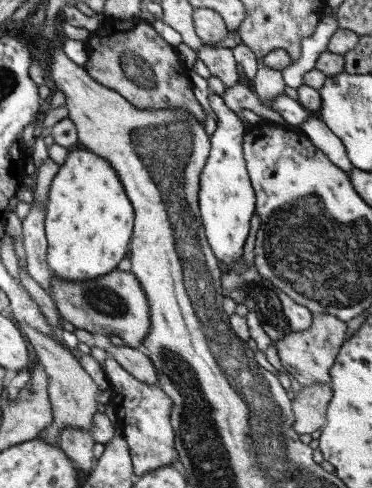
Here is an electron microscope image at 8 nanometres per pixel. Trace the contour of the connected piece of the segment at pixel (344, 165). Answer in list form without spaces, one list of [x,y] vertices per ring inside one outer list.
[[[313,116],[313,118],[305,120],[305,124],[301,124],[299,128],[309,136],[309,140],[313,142],[313,146],[317,146],[327,156],[327,160],[331,164],[335,164],[343,172],[351,174],[353,166],[351,166],[351,162],[345,156],[345,148],[341,144],[341,138],[337,134],[333,134],[321,118]]]

